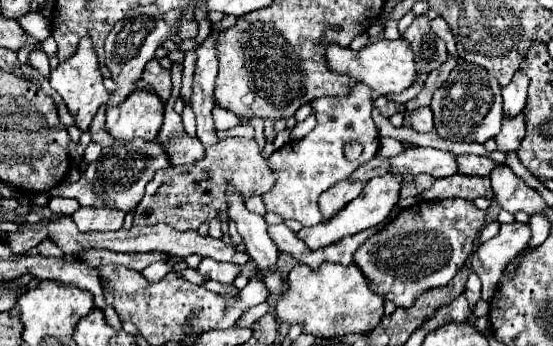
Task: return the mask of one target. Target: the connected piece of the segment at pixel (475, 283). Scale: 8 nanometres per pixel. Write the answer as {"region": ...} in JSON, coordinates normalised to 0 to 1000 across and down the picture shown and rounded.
{"region":[[[852,786],[852,792],[848,792],[841,850],[848,850],[848,879],[859,890],[859,879],[863,879],[863,873],[866,873],[866,861],[870,861],[870,809],[859,798],[859,786]]]}

